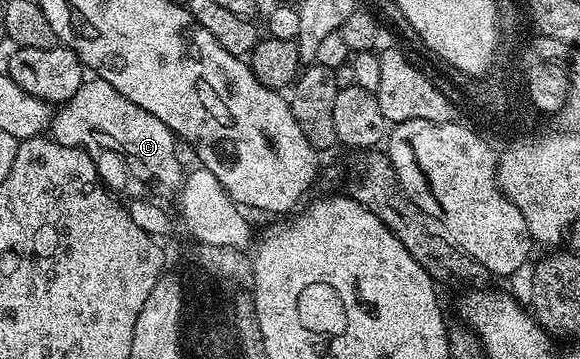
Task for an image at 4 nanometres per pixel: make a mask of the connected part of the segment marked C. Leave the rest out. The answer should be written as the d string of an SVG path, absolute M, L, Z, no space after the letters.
M89 77L78 92L53 113L50 137L63 146L85 150L109 191L125 190L132 194L143 182L179 189L183 183L184 171L176 156L178 142L172 130L158 120L158 116L150 116L146 108L126 100L118 88L101 78Z

